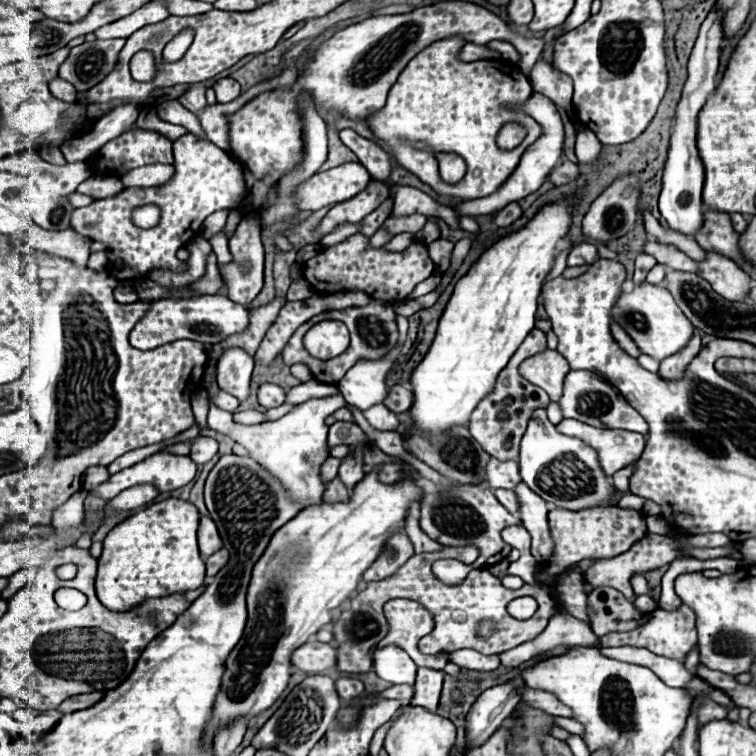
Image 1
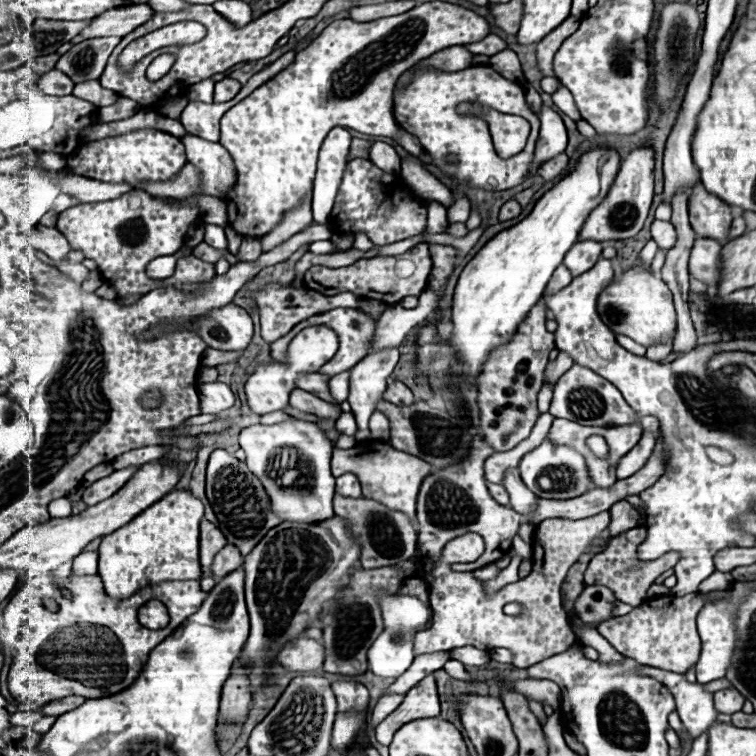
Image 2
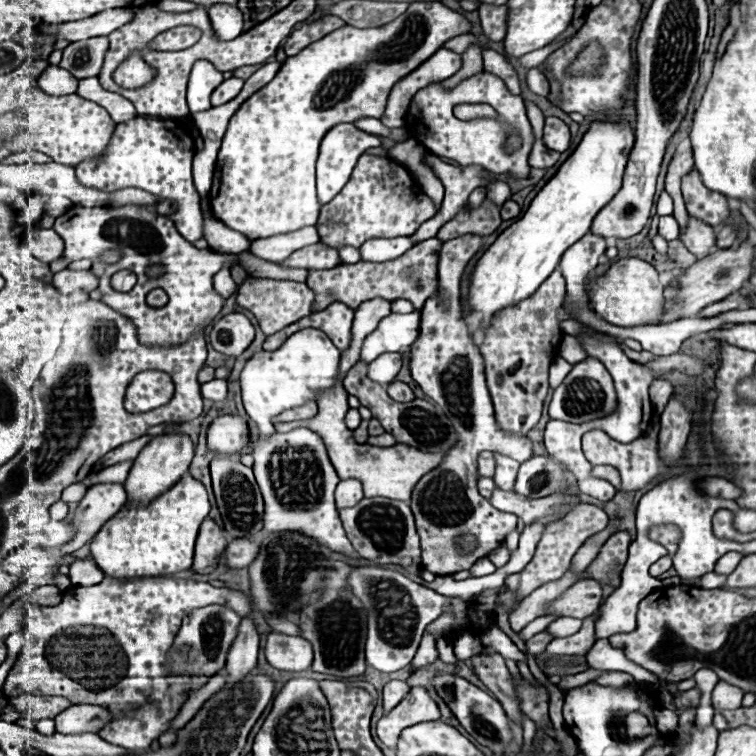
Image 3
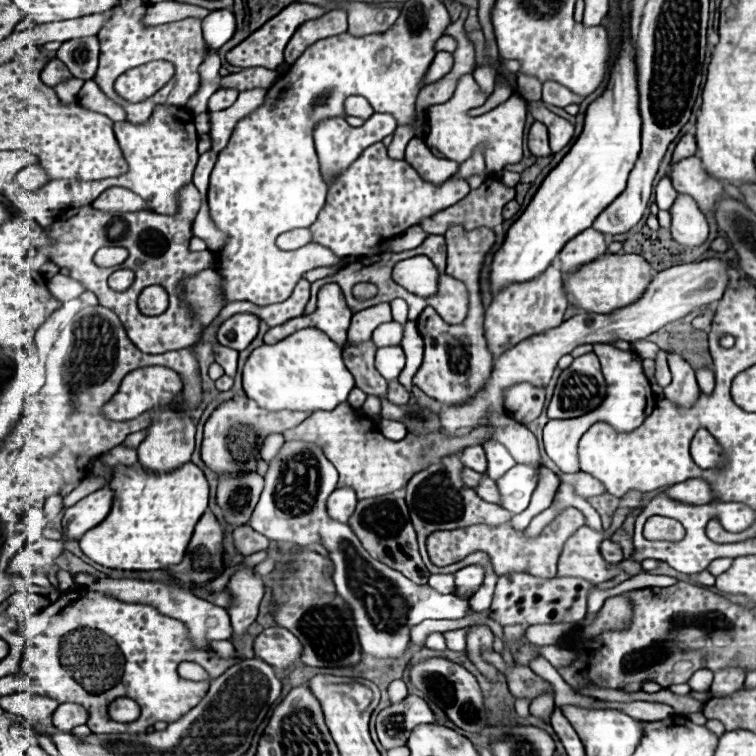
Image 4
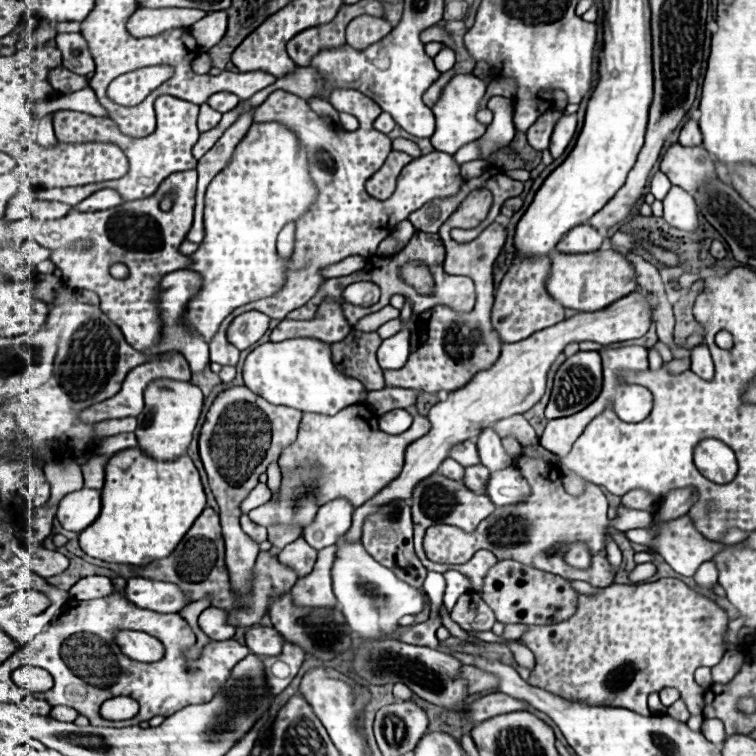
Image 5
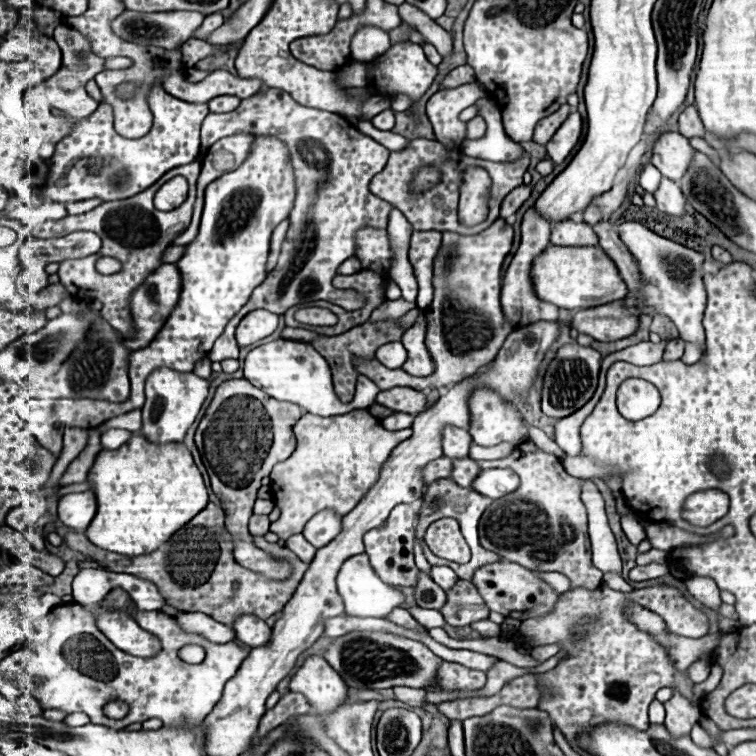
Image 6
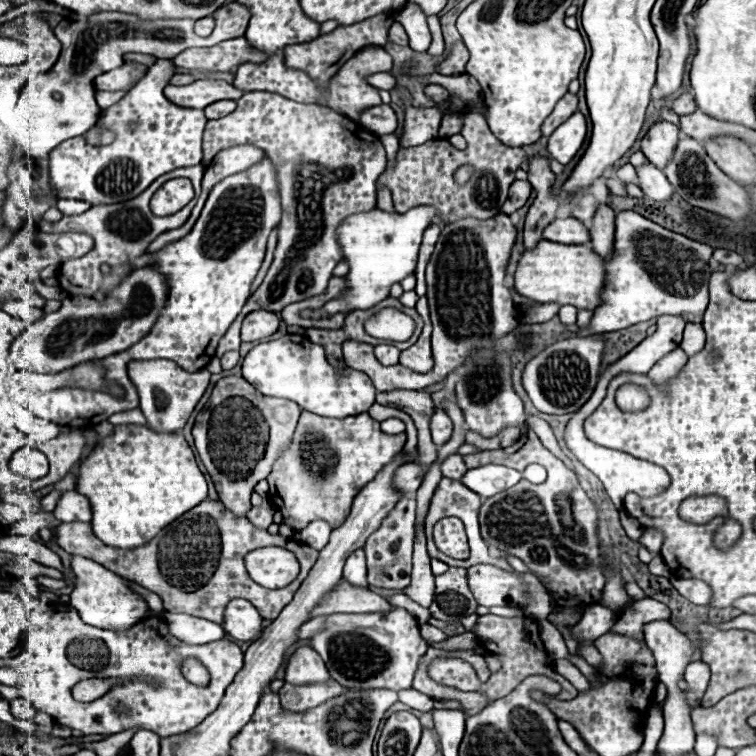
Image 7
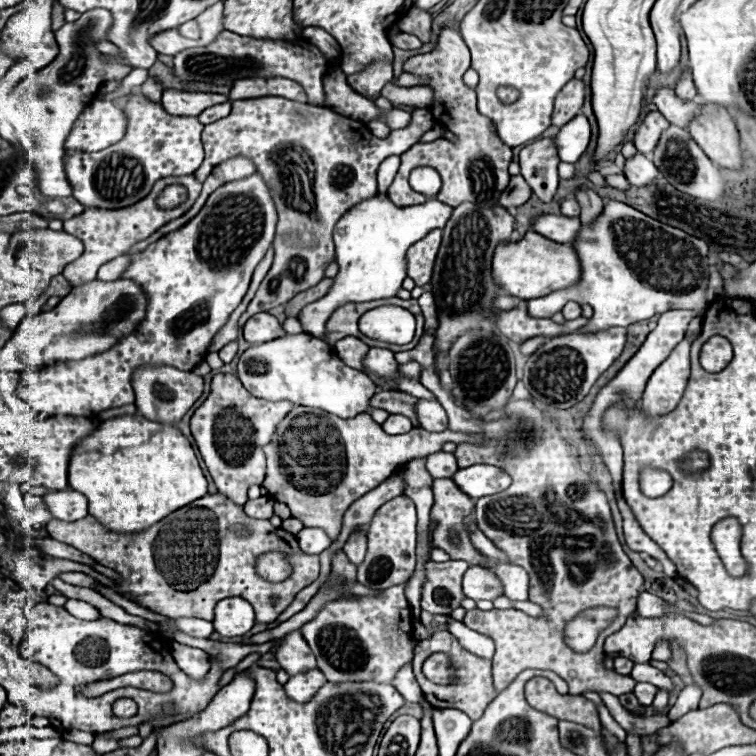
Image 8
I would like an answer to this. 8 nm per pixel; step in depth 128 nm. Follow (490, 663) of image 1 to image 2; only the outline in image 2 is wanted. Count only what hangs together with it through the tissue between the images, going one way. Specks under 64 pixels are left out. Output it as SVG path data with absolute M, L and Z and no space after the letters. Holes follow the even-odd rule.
M464 646L464 648L450 650L450 658L462 662L464 666L484 666L490 662L490 652L478 650L472 646Z

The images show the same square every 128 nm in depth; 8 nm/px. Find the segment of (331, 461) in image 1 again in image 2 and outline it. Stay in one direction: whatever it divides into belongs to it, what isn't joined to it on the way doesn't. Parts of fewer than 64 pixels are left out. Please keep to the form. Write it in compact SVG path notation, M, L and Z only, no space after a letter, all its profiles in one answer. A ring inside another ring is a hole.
M378 442L378 450L366 450L362 444L350 448L350 450L338 450L334 448L332 454L332 476L338 478L340 474L352 472L360 478L362 484L362 494L364 498L372 498L382 502L384 506L404 512L412 524L416 526L416 496L420 490L422 480L430 474L432 466L428 462L422 462L420 458L394 450L390 444L386 442Z

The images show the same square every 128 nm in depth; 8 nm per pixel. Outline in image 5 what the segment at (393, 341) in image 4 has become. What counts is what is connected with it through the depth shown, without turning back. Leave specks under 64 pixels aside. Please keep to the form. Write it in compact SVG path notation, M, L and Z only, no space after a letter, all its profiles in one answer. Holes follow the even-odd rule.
M396 318L396 320L390 320L390 322L382 324L382 326L378 328L378 334L380 334L382 338L390 338L390 336L394 336L396 332L400 332L400 328L402 328L402 324L400 324L400 320Z

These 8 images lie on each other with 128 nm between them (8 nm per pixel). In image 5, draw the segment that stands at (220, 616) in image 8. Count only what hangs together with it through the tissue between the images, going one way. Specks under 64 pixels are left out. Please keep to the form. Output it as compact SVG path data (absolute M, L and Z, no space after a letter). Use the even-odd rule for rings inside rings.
M258 626L246 632L246 646L256 654L256 656L278 656L282 654L284 646L284 636L278 634L274 628Z

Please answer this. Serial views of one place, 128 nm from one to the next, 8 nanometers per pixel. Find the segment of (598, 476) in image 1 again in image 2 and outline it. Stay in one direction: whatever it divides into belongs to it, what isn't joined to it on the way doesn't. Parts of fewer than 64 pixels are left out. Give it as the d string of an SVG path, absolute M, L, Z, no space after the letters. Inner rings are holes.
M542 386L540 394L538 394L538 412L548 412L550 408L550 400L552 400L552 388L550 386ZM548 438L542 440L542 444L534 450L530 450L526 456L522 456L520 460L520 476L524 480L524 484L540 498L552 498L552 500L568 500L568 498L576 498L580 494L584 494L586 490L594 488L590 482L590 474L588 474L588 466L582 454L578 454L578 450L570 448L570 446L554 446ZM546 472L546 476L550 476L554 480L554 486L550 490L542 490L538 486L538 478Z

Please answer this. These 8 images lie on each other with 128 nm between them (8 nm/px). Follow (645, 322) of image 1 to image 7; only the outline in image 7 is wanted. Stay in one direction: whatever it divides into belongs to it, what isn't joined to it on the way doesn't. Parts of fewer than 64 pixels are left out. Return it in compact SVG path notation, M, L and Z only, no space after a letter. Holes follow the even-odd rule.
M540 240L534 250L526 250L516 266L514 288L518 294L546 304L556 302L560 306L572 304L578 310L594 310L602 304L600 292L606 282L606 266L604 258L594 254L590 246L554 244Z

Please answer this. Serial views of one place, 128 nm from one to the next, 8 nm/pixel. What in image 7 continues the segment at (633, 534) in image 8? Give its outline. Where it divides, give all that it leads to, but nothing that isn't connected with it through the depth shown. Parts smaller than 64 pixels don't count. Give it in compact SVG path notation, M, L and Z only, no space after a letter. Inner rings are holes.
M646 530L638 542L640 542L644 548L648 548L650 552L660 552L662 540L664 540L664 536L662 536L660 530Z

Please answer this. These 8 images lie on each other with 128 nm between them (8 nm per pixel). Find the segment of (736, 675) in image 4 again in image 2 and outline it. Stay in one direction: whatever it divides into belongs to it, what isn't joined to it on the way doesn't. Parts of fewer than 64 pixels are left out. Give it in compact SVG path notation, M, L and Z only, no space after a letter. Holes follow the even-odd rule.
M734 688L718 690L718 710L722 714L740 712L742 704L744 704L744 698L742 698L742 694L738 694L738 690L734 690Z

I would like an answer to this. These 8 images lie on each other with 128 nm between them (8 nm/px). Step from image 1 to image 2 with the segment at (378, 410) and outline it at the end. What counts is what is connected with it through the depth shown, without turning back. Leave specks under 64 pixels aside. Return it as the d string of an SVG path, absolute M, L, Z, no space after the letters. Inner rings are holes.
M374 412L370 416L370 434L372 434L372 440L382 440L386 442L390 438L390 422L388 418L382 414L382 412Z

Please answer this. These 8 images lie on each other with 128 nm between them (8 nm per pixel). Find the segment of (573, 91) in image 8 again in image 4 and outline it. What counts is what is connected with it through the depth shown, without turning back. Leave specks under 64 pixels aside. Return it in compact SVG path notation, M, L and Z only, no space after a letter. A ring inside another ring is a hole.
M542 122L532 124L532 128L528 132L528 148L530 148L530 154L536 158L552 156L552 150L548 146L548 132Z

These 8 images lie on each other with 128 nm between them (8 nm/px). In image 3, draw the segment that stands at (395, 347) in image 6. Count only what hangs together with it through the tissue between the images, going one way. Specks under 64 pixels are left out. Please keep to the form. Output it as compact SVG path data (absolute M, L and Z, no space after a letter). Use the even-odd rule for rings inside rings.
M382 354L368 364L366 376L372 382L378 382L378 384L386 386L396 378L400 366L402 366L402 356L400 354Z

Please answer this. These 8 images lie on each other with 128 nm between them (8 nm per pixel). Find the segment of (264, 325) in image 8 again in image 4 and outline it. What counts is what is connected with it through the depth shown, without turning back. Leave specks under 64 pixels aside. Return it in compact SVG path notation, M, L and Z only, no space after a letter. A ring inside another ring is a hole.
M234 314L230 316L216 332L216 338L222 346L242 352L258 334L260 320L254 314Z

